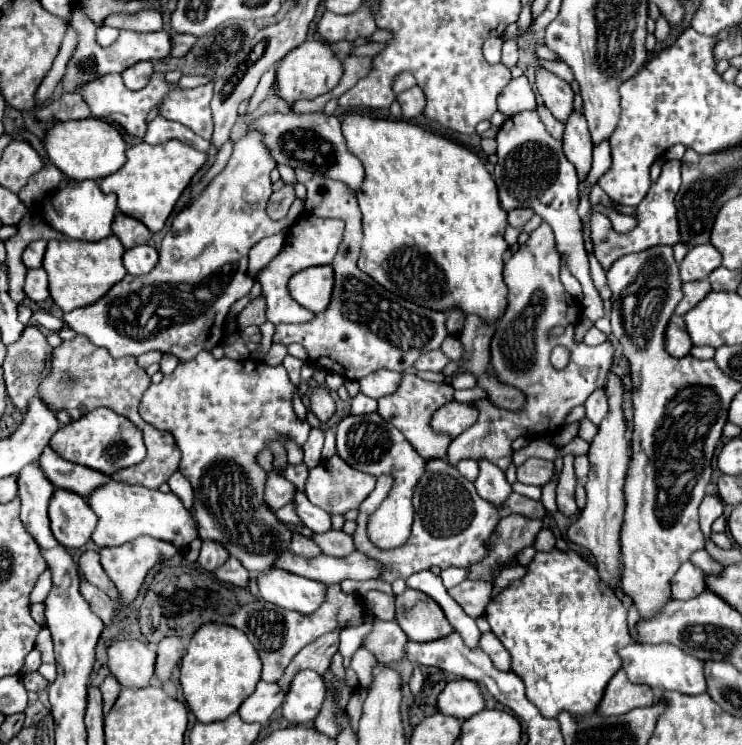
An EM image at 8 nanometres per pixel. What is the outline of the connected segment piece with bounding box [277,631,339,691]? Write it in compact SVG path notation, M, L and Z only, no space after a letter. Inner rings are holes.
M339 631L337 633L327 633L323 637L319 637L317 641L309 643L307 647L303 647L293 661L289 663L289 667L285 669L283 677L279 679L279 687L283 691L289 691L289 685L293 681L293 677L301 671L301 669L313 669L315 673L323 675L329 665L331 665L331 657L337 653L339 647Z

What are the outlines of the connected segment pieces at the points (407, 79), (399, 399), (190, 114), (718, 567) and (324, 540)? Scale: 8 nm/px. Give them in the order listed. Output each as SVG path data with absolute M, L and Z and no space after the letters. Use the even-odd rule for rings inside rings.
M399 73L395 77L395 81L393 81L393 91L395 93L401 93L401 91L413 87L413 85L415 85L415 77L411 73Z
M405 373L401 377L401 383L399 383L397 391L379 399L379 415L385 421L389 421L391 425L395 425L425 461L445 459L447 457L447 447L453 441L453 437L449 437L449 433L437 433L431 427L431 417L441 405L445 405L453 399L453 393L455 393L453 385L433 383L433 381L421 379L413 373Z
M153 73L149 83L143 89L131 91L123 85L121 75L113 75L113 77L101 77L101 81L93 81L93 85L87 85L79 93L85 97L85 101L91 109L91 115L95 119L105 119L109 123L115 123L131 137L141 137L141 139L145 137L147 115L153 107L159 107L161 117L171 119L171 121L179 121L201 137L209 137L207 133L213 131L211 109L209 109L209 101L213 97L213 83L193 87L193 89L183 89L177 83L165 81L163 73Z
M697 551L697 553L693 553L691 561L693 561L697 567L701 567L701 569L705 571L705 575L721 575L723 569L725 569L725 567L723 567L719 561L715 561L707 551Z
M329 531L329 533L315 533L313 541L321 547L325 555L331 557L347 557L355 551L353 537L343 531Z

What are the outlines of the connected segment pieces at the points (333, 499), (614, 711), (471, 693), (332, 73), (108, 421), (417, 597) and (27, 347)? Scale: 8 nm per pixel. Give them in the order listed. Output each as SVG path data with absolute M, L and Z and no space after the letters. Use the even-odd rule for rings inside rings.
M333 455L331 459L323 459L315 469L309 471L305 493L313 505L325 509L329 515L345 515L351 509L359 509L359 505L365 501L365 497L369 497L373 489L375 477L349 467L339 455Z
M619 669L605 689L599 713L607 717L617 717L637 707L651 707L653 701L655 701L655 691L649 685L631 683L627 679L625 669Z
M457 679L445 685L445 689L437 697L437 709L443 715L469 719L477 715L485 707L481 691L471 679Z
M305 41L291 53L287 53L277 69L277 83L279 83L279 97L287 103L297 99L315 99L327 91L331 91L343 77L343 63L337 51L321 41Z
M105 407L95 409L95 411L87 413L85 417L59 427L57 433L51 437L49 447L63 459L67 459L71 463L87 465L105 475L111 475L117 469L137 465L145 457L145 445L143 445L141 431L129 419L125 419Z
M405 589L405 593L397 595L395 621L411 641L433 641L453 633L441 607L415 589Z
M27 327L25 333L21 335L21 339L7 347L7 357L3 361L7 395L9 395L11 403L23 414L27 411L29 399L39 393L41 381L51 373L51 353L53 353L53 347L47 343L45 335L37 327Z

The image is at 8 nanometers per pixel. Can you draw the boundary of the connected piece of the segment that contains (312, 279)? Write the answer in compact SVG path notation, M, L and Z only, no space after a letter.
M307 267L289 279L289 295L305 309L319 313L329 305L333 289L331 267Z

